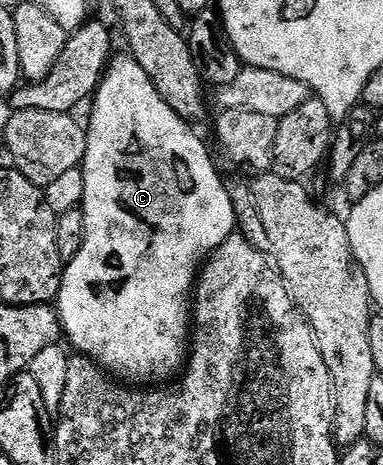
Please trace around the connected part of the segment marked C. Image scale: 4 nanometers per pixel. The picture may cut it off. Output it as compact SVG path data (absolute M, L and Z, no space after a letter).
M131 53L117 54L108 64L104 78L100 80L96 94L91 100L92 116L86 119L88 148L84 154L82 170L86 177L86 193L82 210L85 217L84 244L76 256L66 263L64 280L54 306L60 312L63 334L72 342L71 350L86 356L99 365L109 376L123 381L136 389L152 389L167 384L181 374L190 354L190 296L198 279L202 264L237 230L231 190L220 180L208 147L191 131L190 123L179 116L155 87L146 70L142 69Z

